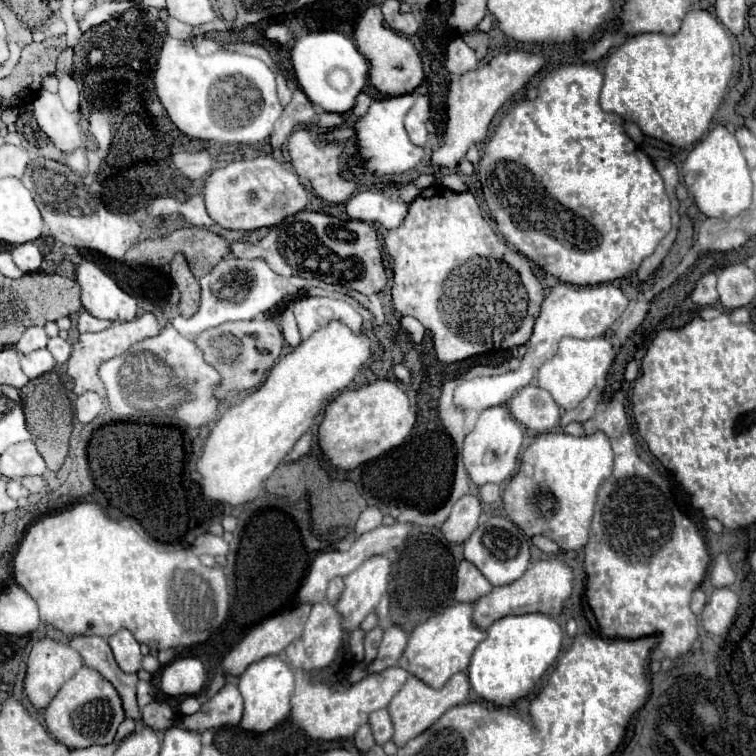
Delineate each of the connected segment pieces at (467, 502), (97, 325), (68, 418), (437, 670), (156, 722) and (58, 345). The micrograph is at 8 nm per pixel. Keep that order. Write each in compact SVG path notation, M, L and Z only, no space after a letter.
M462 496L454 504L448 520L444 522L442 534L452 544L464 544L470 538L470 534L476 530L480 514L482 514L480 500L476 496Z
M86 310L80 312L80 318L78 318L78 330L80 330L80 332L100 332L100 330L106 330L108 326L110 326L108 320L94 318L94 316L90 316Z
M48 372L42 374L34 380L30 380L24 386L24 396L22 398L22 406L24 406L24 416L26 416L26 428L32 434L32 440L40 452L40 456L44 458L48 470L56 472L68 452L68 438L72 432L72 408L70 408L70 400L66 398L64 386L60 384L58 374Z
M452 604L444 612L434 614L430 620L414 628L406 644L406 652L402 654L402 660L398 660L398 666L406 668L406 672L412 676L418 676L418 680L426 680L430 688L442 688L450 676L468 670L470 658L484 636L486 632L478 630L472 622L472 604Z
M152 700L150 704L146 704L142 708L142 720L146 726L150 726L152 730L164 732L166 728L172 726L174 722L174 708L167 703L160 703Z
M56 336L56 338L50 338L50 342L48 342L48 350L52 352L52 356L54 356L60 364L64 364L64 362L68 360L70 352L72 352L72 344L70 344L68 340Z

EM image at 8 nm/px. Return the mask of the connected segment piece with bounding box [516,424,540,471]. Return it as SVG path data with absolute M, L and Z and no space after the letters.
M522 424L522 430L524 430L524 442L522 442L522 446L520 446L520 452L518 452L518 460L516 460L516 471L520 470L520 460L522 460L522 454L526 452L526 448L536 440L536 438L540 438L534 436L534 430L530 430L530 428L526 428L524 424Z

